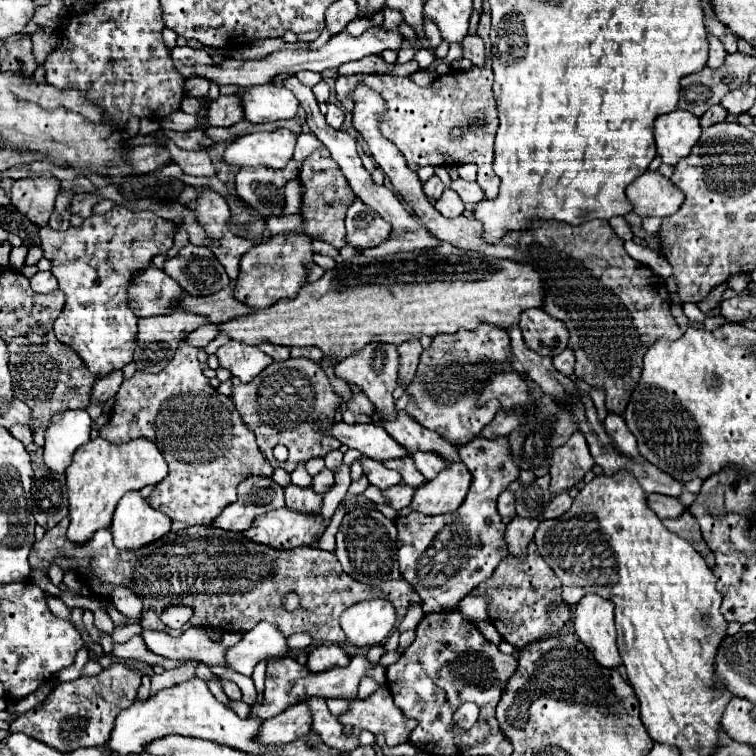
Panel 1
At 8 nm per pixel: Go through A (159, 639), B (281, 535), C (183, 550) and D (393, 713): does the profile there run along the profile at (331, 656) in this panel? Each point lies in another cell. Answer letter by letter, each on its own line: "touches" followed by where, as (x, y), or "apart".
A: apart
B: apart
C: touches (326, 642)
D: apart

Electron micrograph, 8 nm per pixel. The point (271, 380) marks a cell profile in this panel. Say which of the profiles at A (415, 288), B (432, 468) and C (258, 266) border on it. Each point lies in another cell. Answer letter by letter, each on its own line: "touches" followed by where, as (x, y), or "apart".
A: touches (324, 371)
B: apart
C: apart

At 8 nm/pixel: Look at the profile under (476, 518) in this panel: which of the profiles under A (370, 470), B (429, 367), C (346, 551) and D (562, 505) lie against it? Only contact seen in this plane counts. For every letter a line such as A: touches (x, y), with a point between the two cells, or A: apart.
A: apart
B: touches (469, 441)
C: touches (396, 549)
D: apart

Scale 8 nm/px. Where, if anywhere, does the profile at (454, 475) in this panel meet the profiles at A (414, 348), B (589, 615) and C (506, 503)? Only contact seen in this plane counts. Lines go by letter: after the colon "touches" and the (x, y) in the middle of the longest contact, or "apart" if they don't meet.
A: apart
B: apart
C: apart

